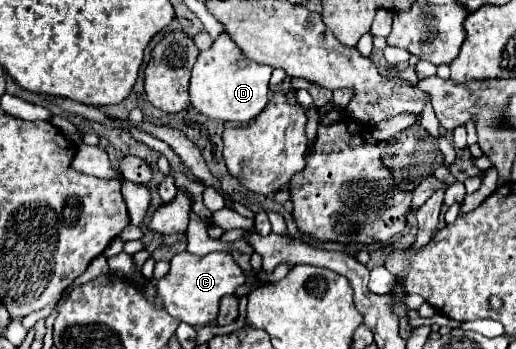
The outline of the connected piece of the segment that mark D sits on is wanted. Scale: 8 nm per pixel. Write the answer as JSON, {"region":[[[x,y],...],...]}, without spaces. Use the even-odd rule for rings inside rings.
{"region":[[[222,32],[214,44],[200,52],[198,62],[192,68],[192,80],[190,80],[190,98],[192,106],[206,114],[208,118],[220,118],[220,120],[232,120],[248,124],[252,122],[266,106],[268,102],[268,80],[274,68],[250,62],[242,54],[242,50],[234,44],[234,40]],[[244,60],[246,66],[238,66],[238,62]]]}

